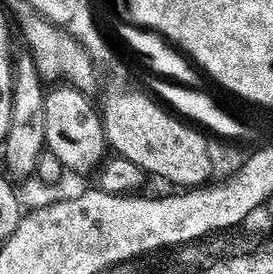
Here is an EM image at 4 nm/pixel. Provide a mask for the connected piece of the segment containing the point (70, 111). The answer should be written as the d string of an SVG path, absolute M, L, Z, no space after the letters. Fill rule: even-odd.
M67 84L57 85L45 93L46 149L62 160L65 171L73 170L82 175L87 175L88 170L95 171L110 150L101 115L88 98L91 97L85 91Z

